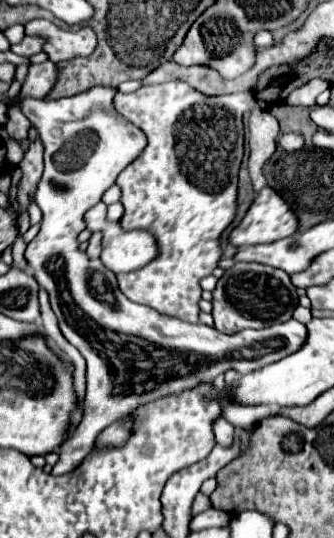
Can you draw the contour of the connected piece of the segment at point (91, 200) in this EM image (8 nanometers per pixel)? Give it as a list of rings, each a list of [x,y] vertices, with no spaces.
[[[93,88],[59,100],[23,100],[21,110],[37,128],[45,146],[45,172],[39,180],[35,202],[43,212],[37,236],[27,244],[25,258],[41,288],[49,292],[51,308],[59,318],[63,336],[87,360],[85,414],[77,430],[59,450],[59,462],[51,474],[67,474],[77,468],[91,452],[101,430],[137,406],[193,388],[229,368],[247,374],[255,368],[273,364],[297,352],[307,328],[295,318],[261,330],[221,334],[205,324],[189,324],[161,316],[149,306],[131,302],[119,288],[115,274],[101,260],[89,260],[79,250],[77,236],[85,230],[85,212],[101,202],[103,192],[115,182],[117,174],[131,164],[147,140],[145,134],[129,124],[113,108],[113,88]]]

